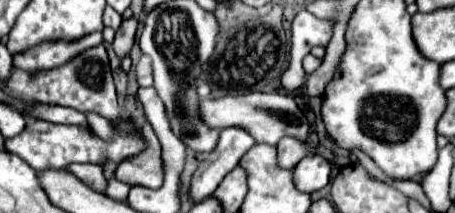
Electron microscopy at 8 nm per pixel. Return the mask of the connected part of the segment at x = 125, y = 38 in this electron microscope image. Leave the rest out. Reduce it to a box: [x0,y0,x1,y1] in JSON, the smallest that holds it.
[112,16,140,58]

